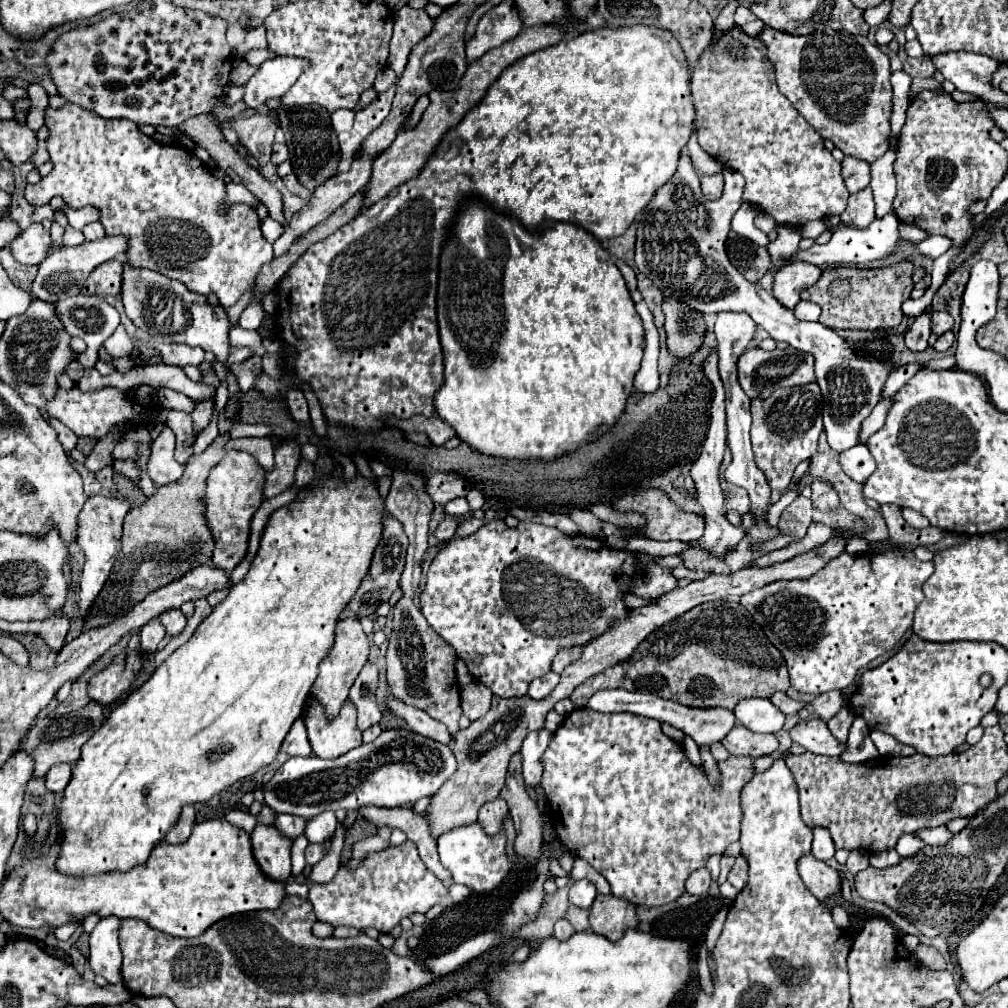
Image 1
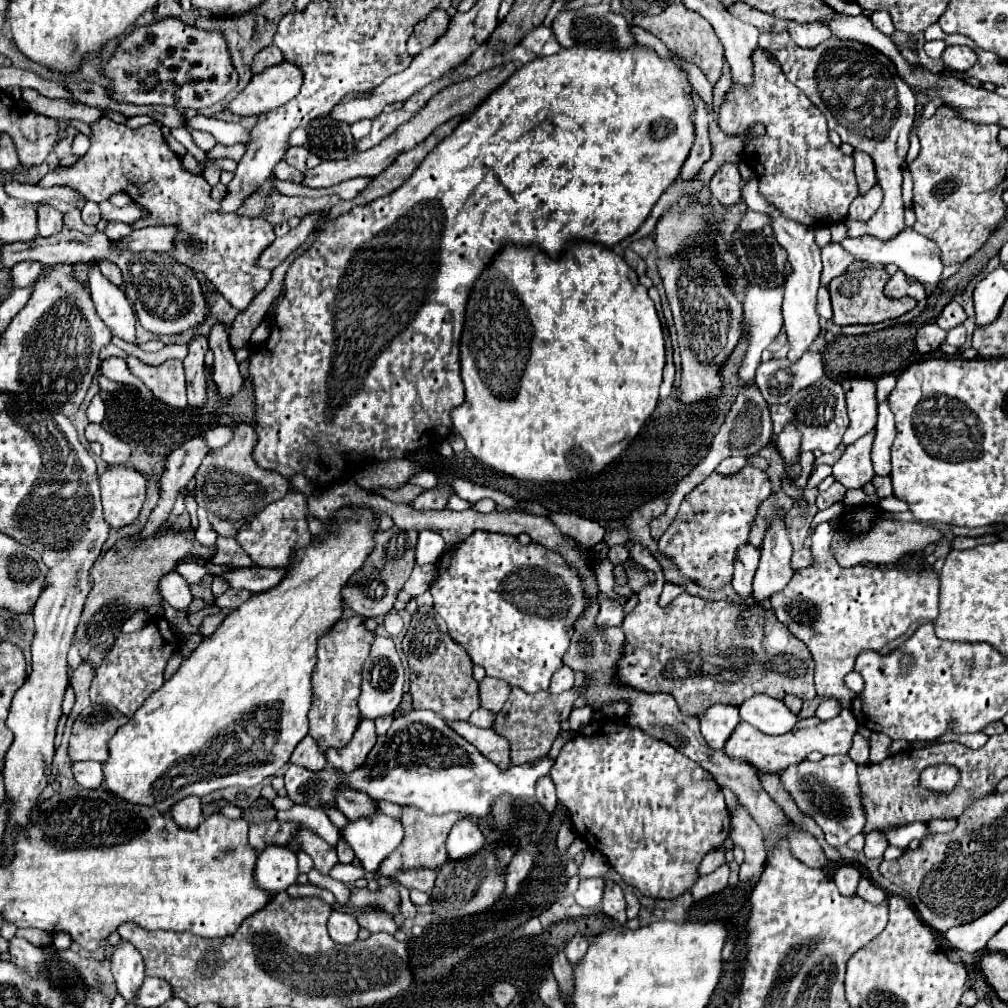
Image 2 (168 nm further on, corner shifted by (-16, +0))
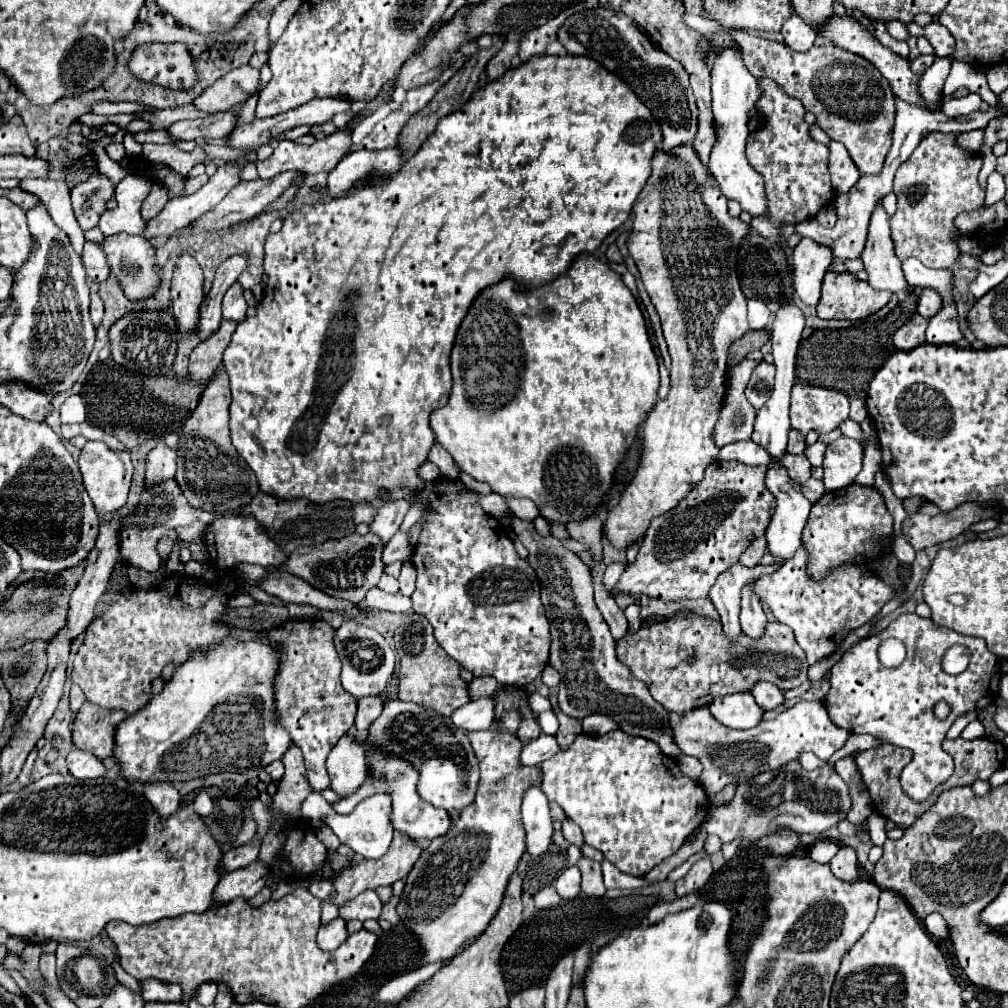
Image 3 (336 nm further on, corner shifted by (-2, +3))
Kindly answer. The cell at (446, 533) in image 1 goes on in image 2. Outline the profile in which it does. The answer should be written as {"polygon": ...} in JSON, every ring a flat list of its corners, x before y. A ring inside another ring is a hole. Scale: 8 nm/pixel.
{"polygon":[[422,531,418,537,418,545,416,545,416,563,424,565,424,563,436,563,438,555,444,548,444,540,438,533,432,531]]}

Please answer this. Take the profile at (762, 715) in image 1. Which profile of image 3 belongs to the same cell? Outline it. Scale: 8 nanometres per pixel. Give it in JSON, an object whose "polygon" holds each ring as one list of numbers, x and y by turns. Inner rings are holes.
{"polygon":[[740,692,716,698,710,704,710,712,720,724,736,730,746,730,760,722,764,710,758,708,750,692]]}

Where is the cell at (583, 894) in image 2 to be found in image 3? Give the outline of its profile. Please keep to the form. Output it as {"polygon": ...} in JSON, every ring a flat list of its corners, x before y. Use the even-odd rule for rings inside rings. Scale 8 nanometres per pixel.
{"polygon":[[570,866,566,868,554,882,556,892,560,894,560,898,576,898,580,894,580,870,578,866]]}

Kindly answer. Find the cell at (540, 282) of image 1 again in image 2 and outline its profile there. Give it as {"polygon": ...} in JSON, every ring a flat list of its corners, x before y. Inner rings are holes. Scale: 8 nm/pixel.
{"polygon":[[570,241,570,245,566,245,562,253,556,259,552,259,538,245,522,247,506,243,486,265,486,269,480,273,470,291,466,305,464,333,460,341,460,365,462,365,462,381,466,387,466,399,462,405,452,409,450,417,456,433,462,435,462,439,466,441,466,449,482,463,516,479,530,479,538,483,570,481,602,471,612,459,616,459,622,453,628,441,636,437,644,421,656,409,658,387,662,383,662,369,664,369,664,335,654,303,648,297,648,291,640,285,634,269,612,249,590,241]]}

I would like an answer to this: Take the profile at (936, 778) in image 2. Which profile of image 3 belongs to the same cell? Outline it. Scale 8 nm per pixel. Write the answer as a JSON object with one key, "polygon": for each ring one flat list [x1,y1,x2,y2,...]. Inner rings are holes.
{"polygon":[[902,614,886,630,856,642,830,672,830,690,824,696,830,720,848,732,870,734,880,742,910,748,914,760,904,768,900,782,914,800,926,800,936,786,952,776,954,760,942,750,944,734,964,712,990,706,998,698,1000,684,1000,660,986,648,982,638,956,634,918,614],[886,638,900,638,906,646,906,658,896,670,888,670,878,660,878,646],[954,644,970,650,968,668,956,676,944,674,940,664,946,650],[940,700,950,706,950,714,944,720,934,716,934,706]]}

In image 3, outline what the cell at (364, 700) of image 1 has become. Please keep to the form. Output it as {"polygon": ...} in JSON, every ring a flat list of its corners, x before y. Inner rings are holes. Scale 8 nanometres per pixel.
{"polygon":[[344,620,334,634,334,646,342,662,342,686,356,698,382,694,394,672,394,650,376,630,358,620]]}

